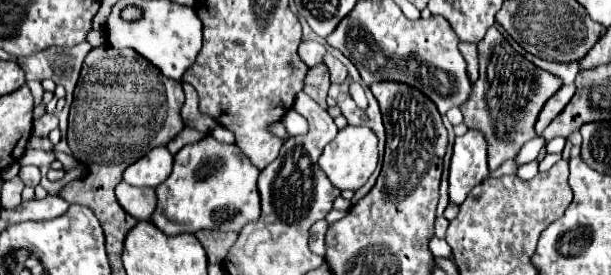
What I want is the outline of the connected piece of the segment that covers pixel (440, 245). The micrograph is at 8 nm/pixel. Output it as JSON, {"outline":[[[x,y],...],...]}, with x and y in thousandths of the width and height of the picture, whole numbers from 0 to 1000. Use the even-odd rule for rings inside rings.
{"outline":[[[718,862],[702,869],[702,905],[712,935],[738,935],[738,898],[732,891],[728,869],[718,869]]]}

